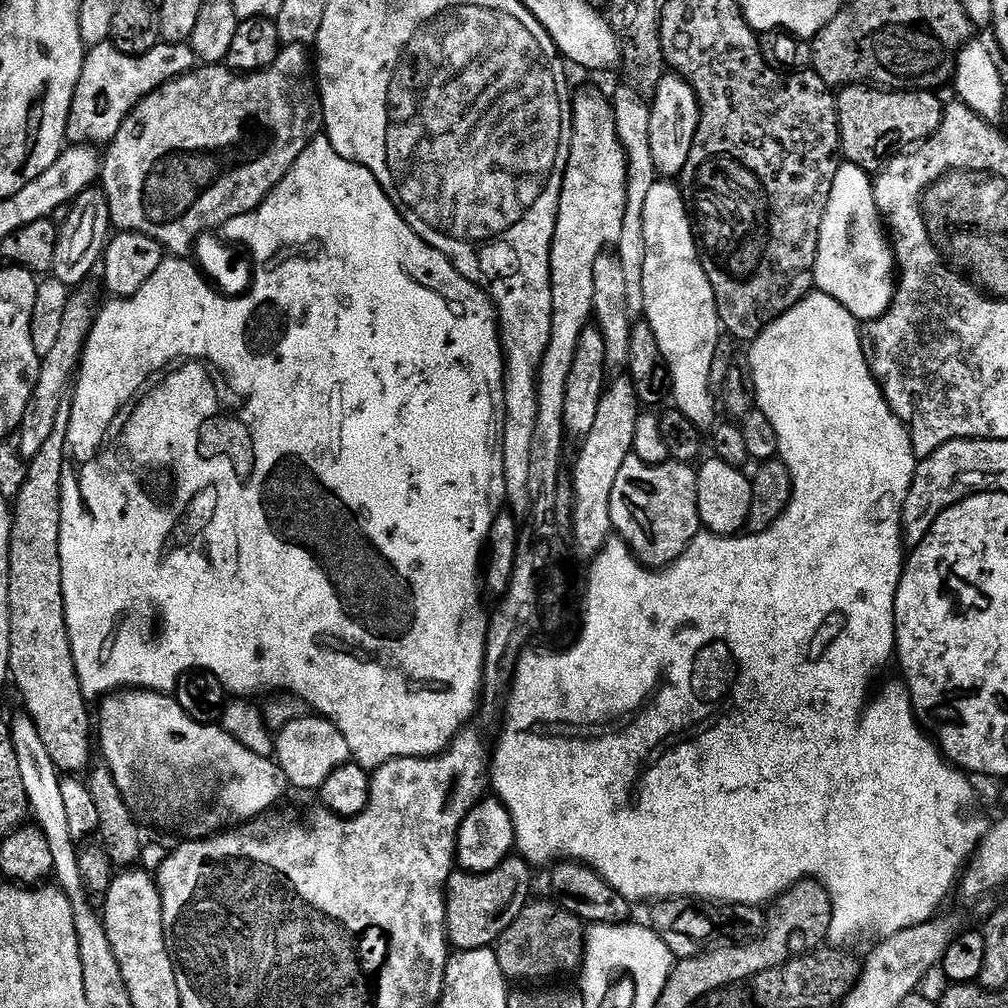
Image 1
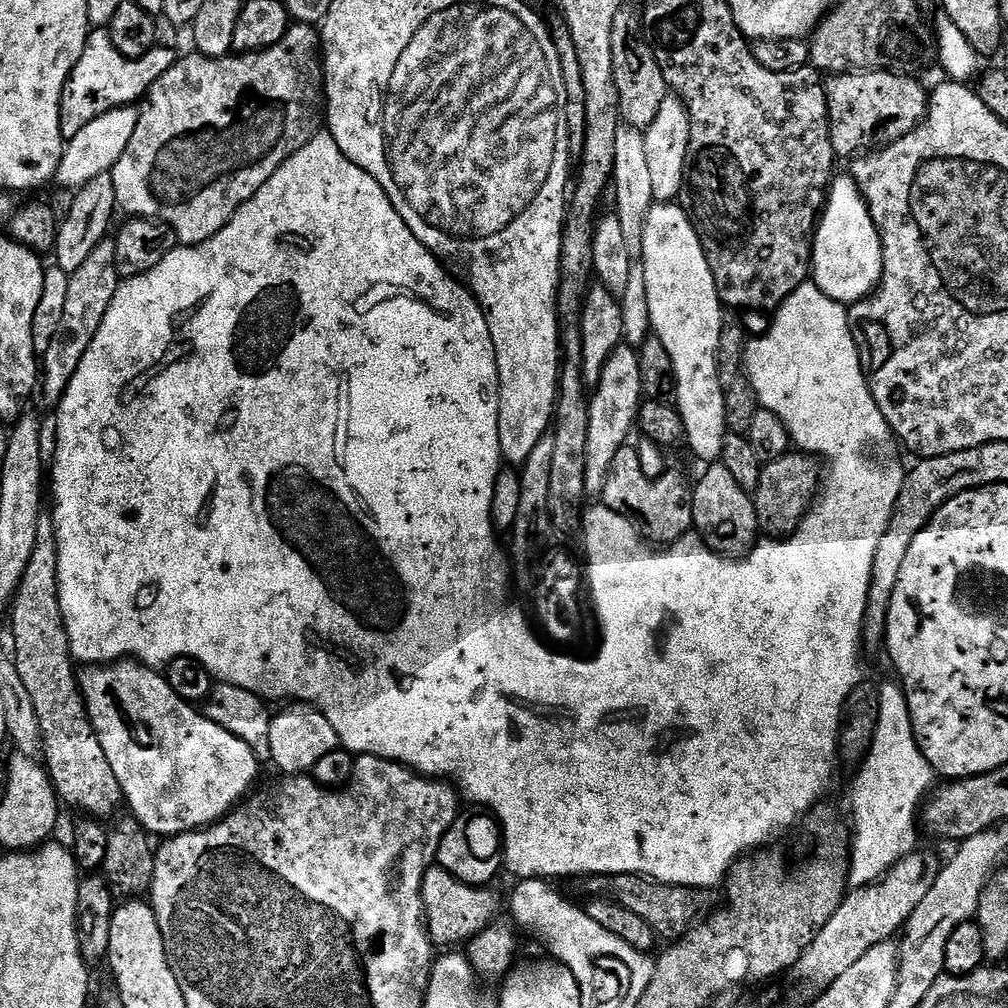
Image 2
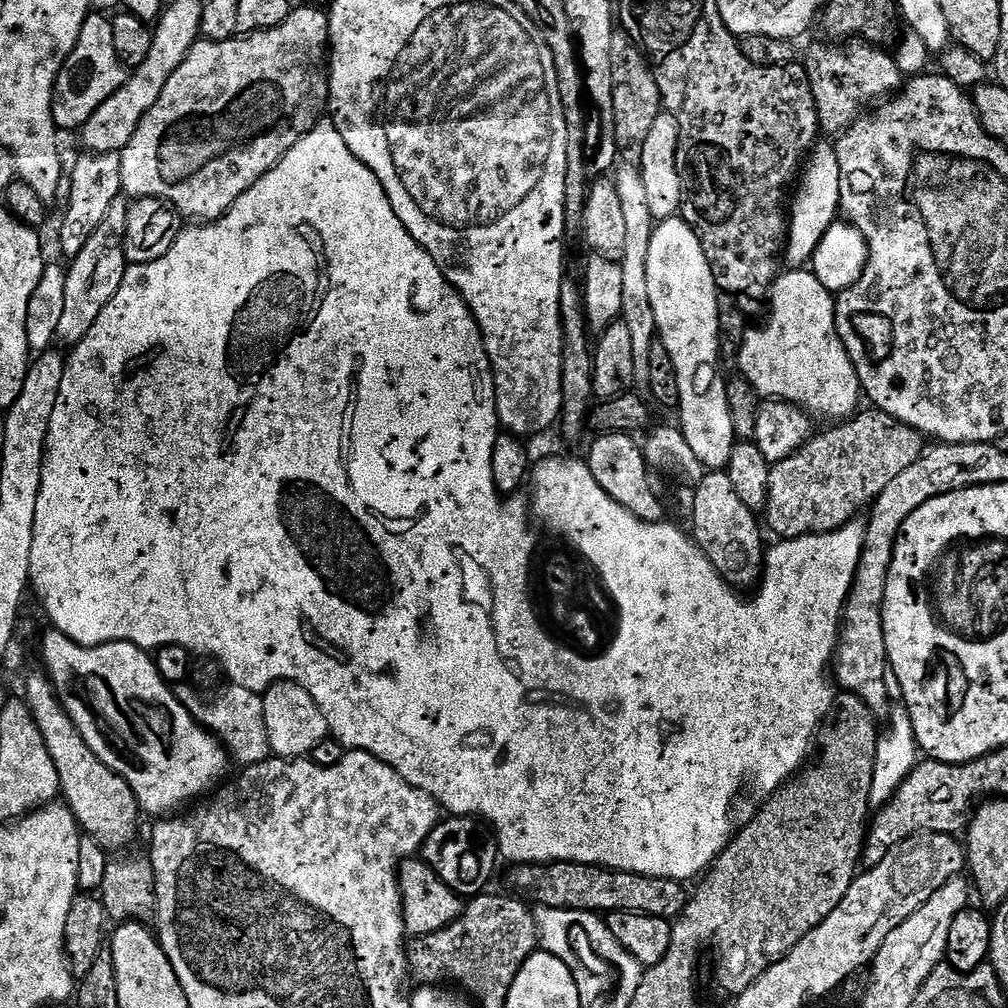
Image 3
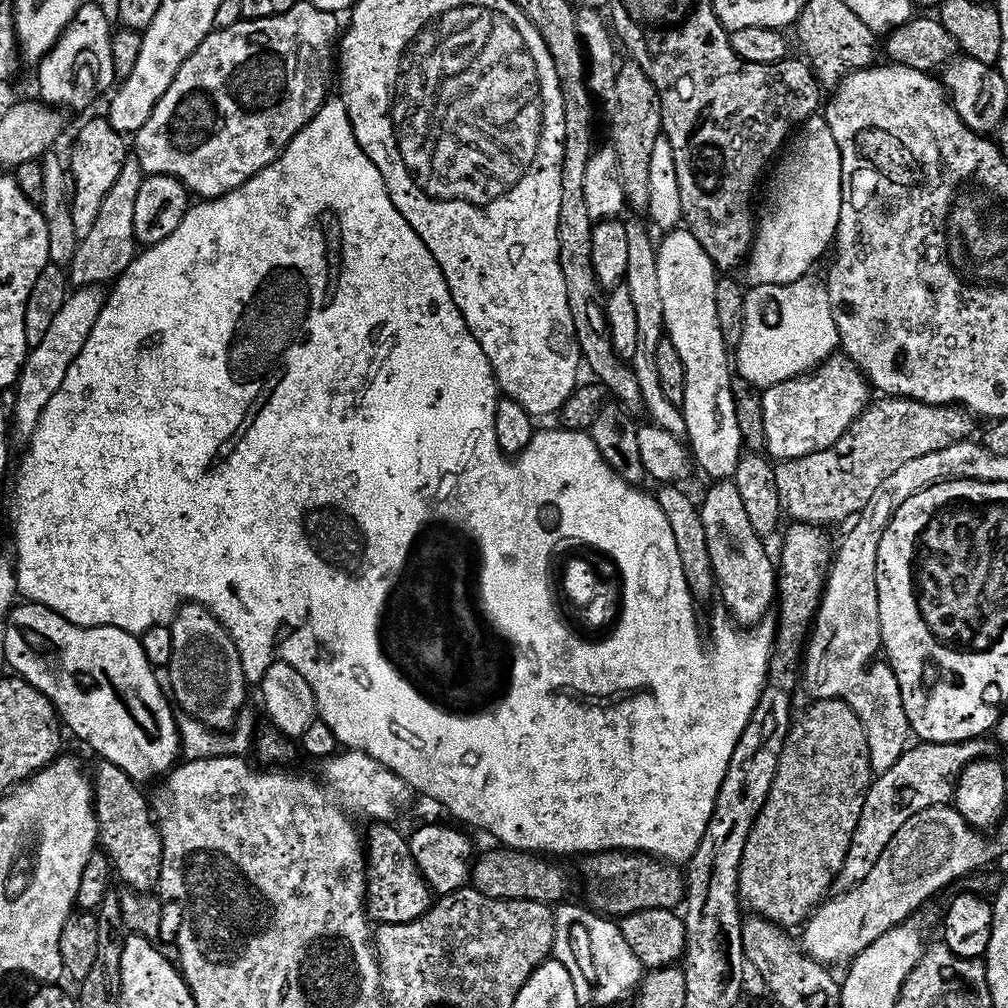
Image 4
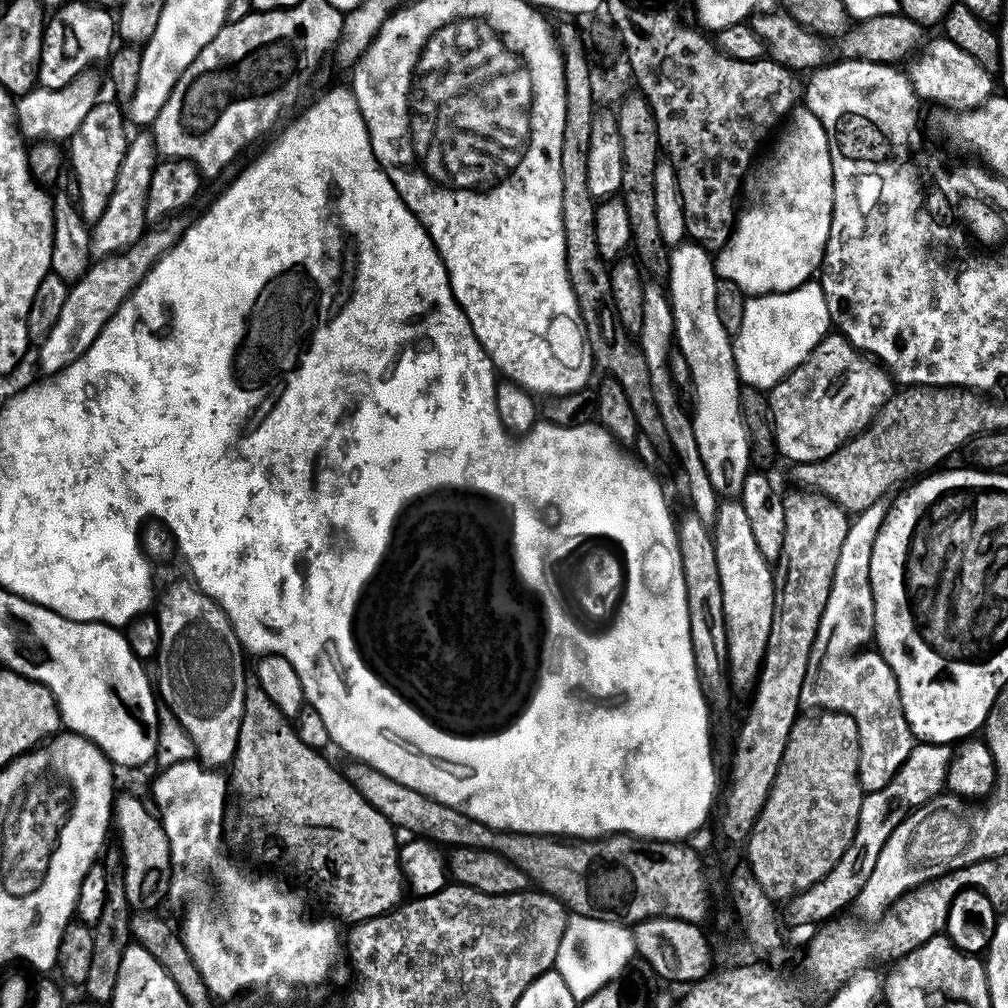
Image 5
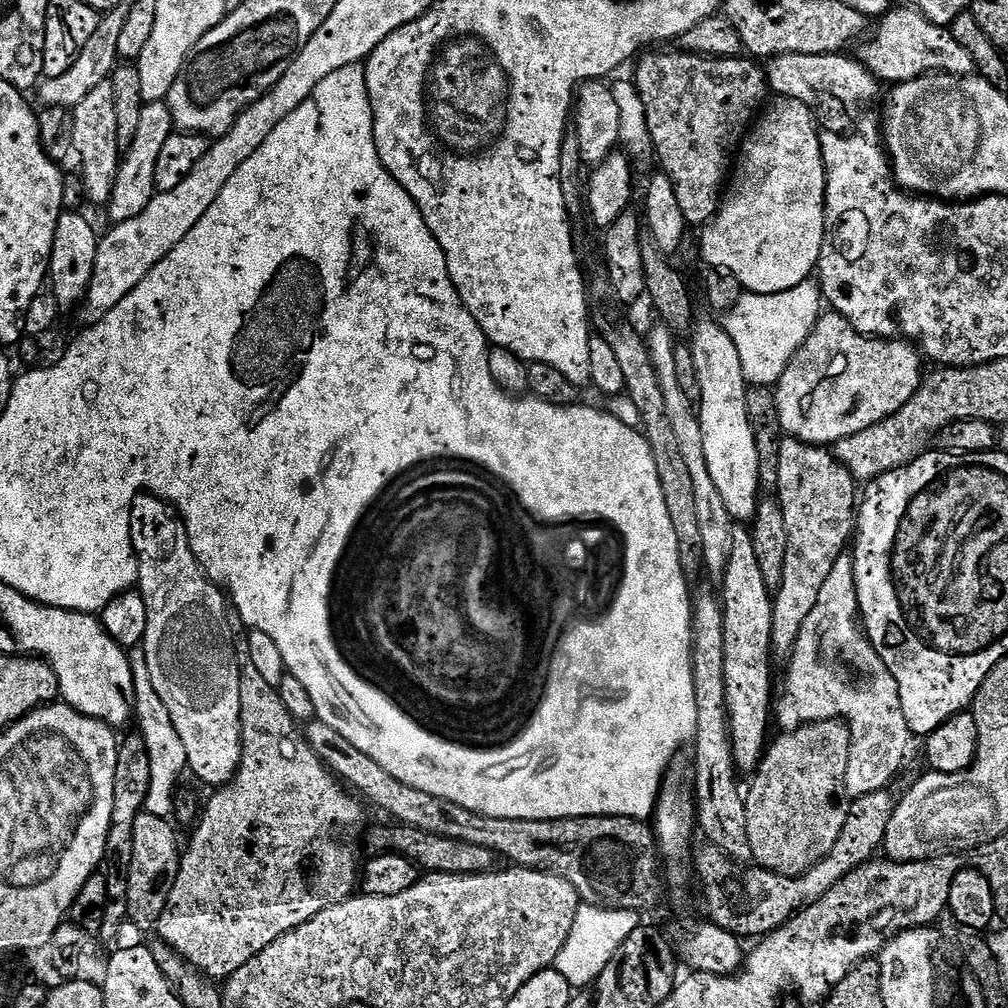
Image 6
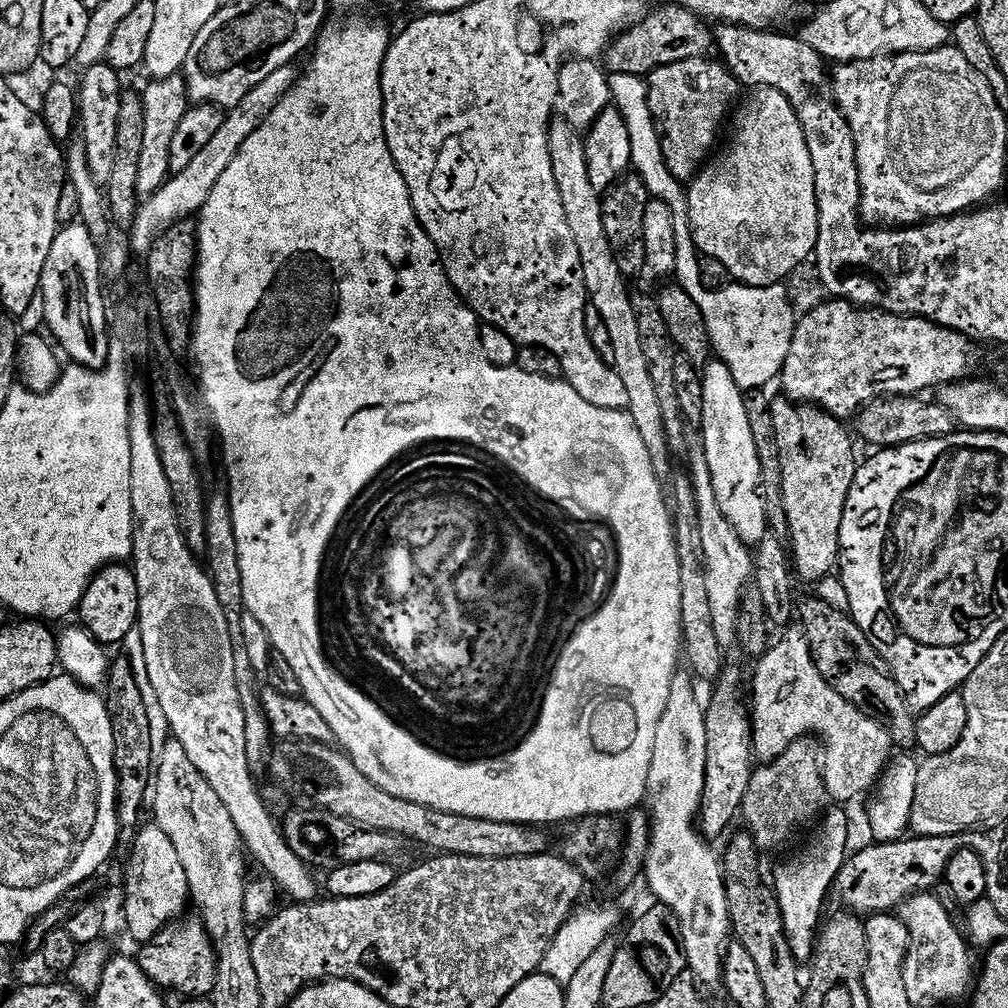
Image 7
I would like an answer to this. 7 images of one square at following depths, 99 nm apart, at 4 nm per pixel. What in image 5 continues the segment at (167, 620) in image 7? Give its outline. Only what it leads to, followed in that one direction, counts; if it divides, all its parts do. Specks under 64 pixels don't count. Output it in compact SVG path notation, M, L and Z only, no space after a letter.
M204 595L204 618L194 614L192 620L186 624L182 622L176 626L178 632L168 644L166 640L159 640L158 660L160 660L160 680L158 676L158 696L166 703L167 711L176 715L180 728L184 730L195 748L195 755L208 768L218 770L234 761L239 742L241 722L245 706L246 676L248 667L244 660L245 649L232 629L228 615L222 611L216 601Z

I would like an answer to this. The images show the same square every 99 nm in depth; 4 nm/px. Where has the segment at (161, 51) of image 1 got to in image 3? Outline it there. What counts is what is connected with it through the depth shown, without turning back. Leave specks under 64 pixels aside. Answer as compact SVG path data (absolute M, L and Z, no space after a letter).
M104 14L88 15L84 19L74 50L68 55L58 74L52 93L52 117L57 129L83 129L94 110L98 110L98 106L102 106L106 98L113 96L128 80L129 75L129 69L124 67L118 54L114 54L114 30L111 19Z

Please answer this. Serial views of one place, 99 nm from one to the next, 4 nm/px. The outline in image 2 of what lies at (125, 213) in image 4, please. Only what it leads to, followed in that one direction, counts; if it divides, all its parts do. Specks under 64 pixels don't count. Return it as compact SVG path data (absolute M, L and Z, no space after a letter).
M112 238L94 246L90 258L69 275L65 313L42 356L42 371L38 376L39 395L44 395L45 402L51 406L59 405L66 394L66 386L70 386L70 378L74 378L86 350L90 350L90 342L94 342L94 334L98 334L98 326L102 326L102 318L106 318L106 310L110 310L110 302L114 302L114 294L121 283L122 277L116 269L116 241Z

